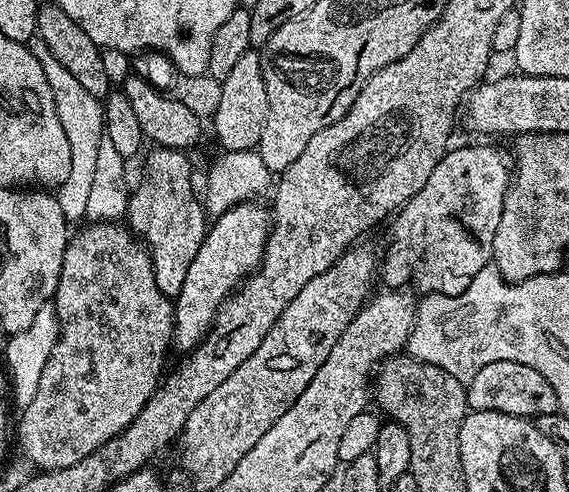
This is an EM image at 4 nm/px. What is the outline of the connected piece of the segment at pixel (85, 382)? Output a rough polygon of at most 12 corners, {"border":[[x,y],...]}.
{"border":[[114,220],[69,239],[16,442],[39,471],[126,430],[174,303]]}

